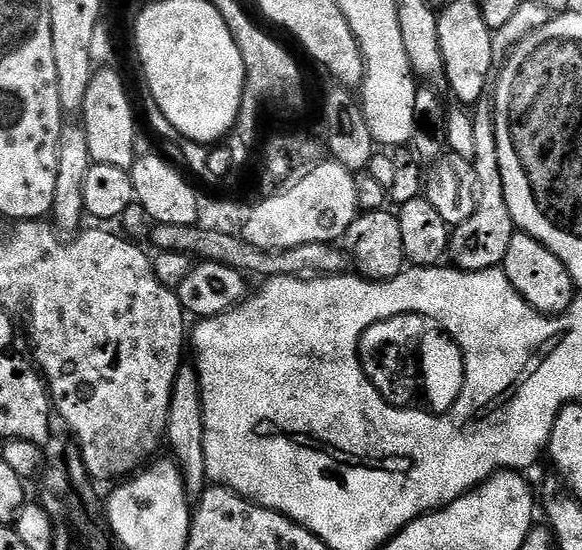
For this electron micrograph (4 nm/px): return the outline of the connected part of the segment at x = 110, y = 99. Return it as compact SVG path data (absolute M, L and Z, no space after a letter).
M111 67L100 68L92 76L89 91L85 91L81 124L87 132L92 162L130 170L137 156L135 113L131 110L131 97L127 94L122 79L111 70Z

